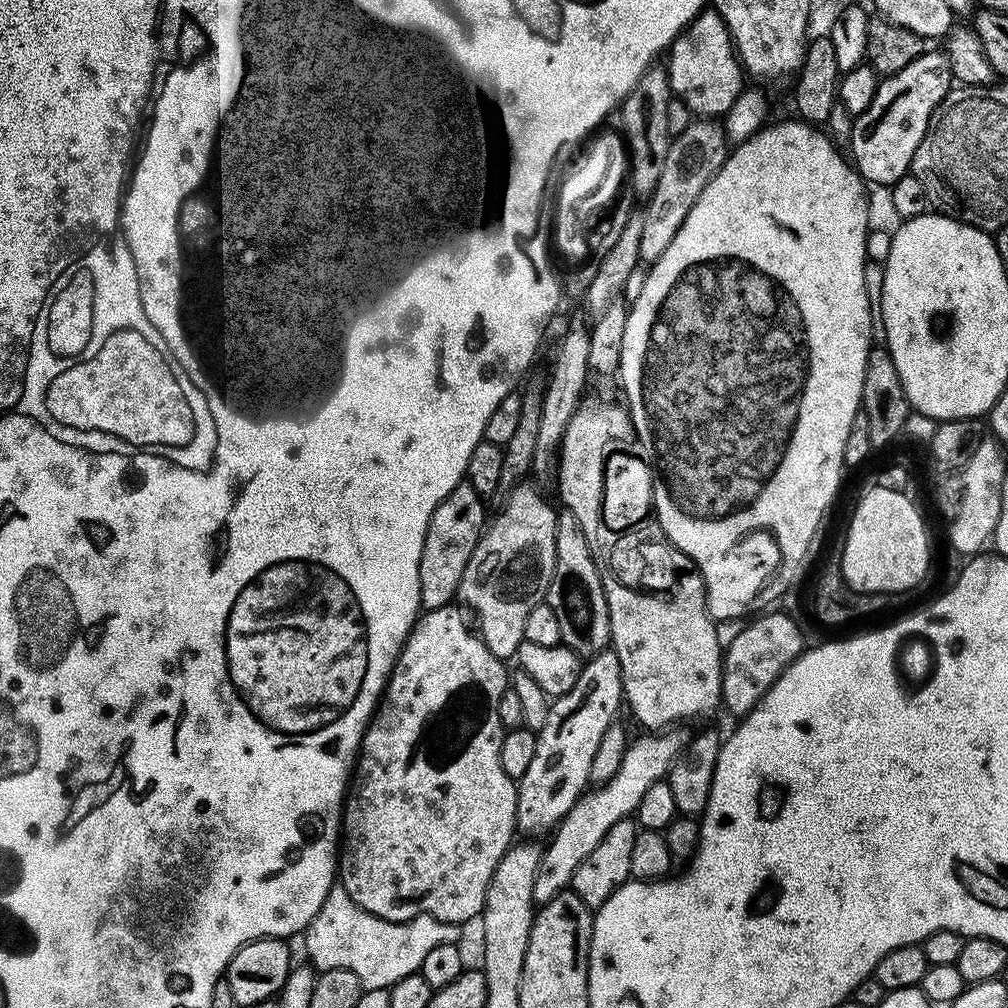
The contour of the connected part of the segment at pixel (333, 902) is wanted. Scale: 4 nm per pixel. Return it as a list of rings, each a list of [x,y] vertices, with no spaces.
[[[333,886],[326,894],[326,902],[308,925],[303,939],[313,969],[354,970],[365,989],[391,989],[402,978],[417,975],[426,954],[430,954],[434,946],[460,944],[460,932],[461,925],[442,922],[433,916],[415,916],[401,924],[383,920],[362,910],[352,901],[350,894],[346,894],[344,888]]]

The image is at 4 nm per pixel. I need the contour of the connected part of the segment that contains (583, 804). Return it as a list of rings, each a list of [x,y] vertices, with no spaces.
[[[672,734],[640,735],[644,736],[638,737],[637,740],[635,737],[629,743],[622,758],[622,766],[618,766],[618,774],[614,774],[614,778],[610,778],[607,784],[585,791],[579,802],[565,814],[564,819],[551,833],[552,841],[549,842],[548,848],[546,844],[543,849],[538,874],[534,878],[534,901],[537,905],[550,902],[550,898],[554,898],[571,885],[574,870],[578,870],[578,866],[582,866],[594,846],[598,846],[598,842],[606,838],[606,830],[610,830],[614,822],[629,819],[642,802],[646,790],[650,790],[654,782],[665,779],[672,765],[676,763],[682,744],[674,737],[668,736]]]

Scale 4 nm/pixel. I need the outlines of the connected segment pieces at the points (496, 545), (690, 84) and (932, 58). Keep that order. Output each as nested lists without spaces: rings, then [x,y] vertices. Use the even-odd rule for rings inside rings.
[[[520,492],[512,502],[512,508],[499,509],[496,517],[491,517],[490,523],[480,535],[478,546],[474,546],[474,554],[470,554],[470,562],[466,566],[466,574],[462,574],[459,599],[465,600],[476,611],[476,620],[480,623],[479,635],[484,645],[496,655],[499,660],[507,661],[515,657],[518,646],[524,638],[526,617],[534,606],[545,603],[548,587],[554,578],[556,565],[556,525],[557,509],[552,509],[537,492]]]
[[[714,10],[699,12],[677,36],[667,53],[666,67],[673,97],[686,102],[696,118],[723,117],[746,88],[746,73],[736,55],[732,35]]]
[[[926,50],[918,58],[914,58],[910,66],[898,70],[898,74],[881,79],[874,94],[874,102],[870,102],[870,106],[866,106],[866,110],[862,110],[862,114],[858,114],[852,121],[850,160],[865,181],[891,186],[897,184],[903,176],[909,175],[912,159],[926,134],[926,126],[930,122],[932,112],[938,106],[938,102],[942,102],[952,83],[948,58],[940,50]]]

